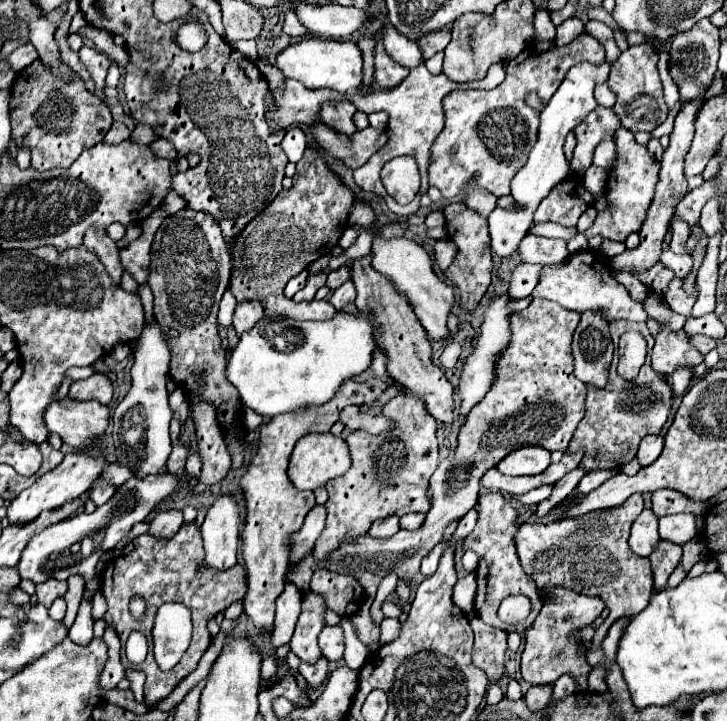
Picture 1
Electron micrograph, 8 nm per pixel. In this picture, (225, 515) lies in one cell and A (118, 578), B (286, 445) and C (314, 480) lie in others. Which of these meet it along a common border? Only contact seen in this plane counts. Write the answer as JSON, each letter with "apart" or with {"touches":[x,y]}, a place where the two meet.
{"A":{"touches":[204,554]},"B":{"touches":[239,531]},"C":"apart"}

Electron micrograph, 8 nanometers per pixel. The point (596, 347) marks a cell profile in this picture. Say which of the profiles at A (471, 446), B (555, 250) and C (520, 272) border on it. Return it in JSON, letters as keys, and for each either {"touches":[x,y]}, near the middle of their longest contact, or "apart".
{"A":{"touches":[572,353]},"B":"apart","C":"apart"}

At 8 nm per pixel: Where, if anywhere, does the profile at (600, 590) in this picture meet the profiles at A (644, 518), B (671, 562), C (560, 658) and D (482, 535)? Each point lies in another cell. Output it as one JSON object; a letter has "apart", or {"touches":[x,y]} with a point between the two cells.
{"A":{"touches":[629,537]},"B":{"touches":[652,574]},"C":{"touches":[576,592]},"D":{"touches":[522,566]}}

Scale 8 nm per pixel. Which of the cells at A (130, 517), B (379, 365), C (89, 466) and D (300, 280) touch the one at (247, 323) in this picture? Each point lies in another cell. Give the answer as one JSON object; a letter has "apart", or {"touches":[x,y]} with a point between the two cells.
{"A":"apart","B":"apart","C":"apart","D":"apart"}

